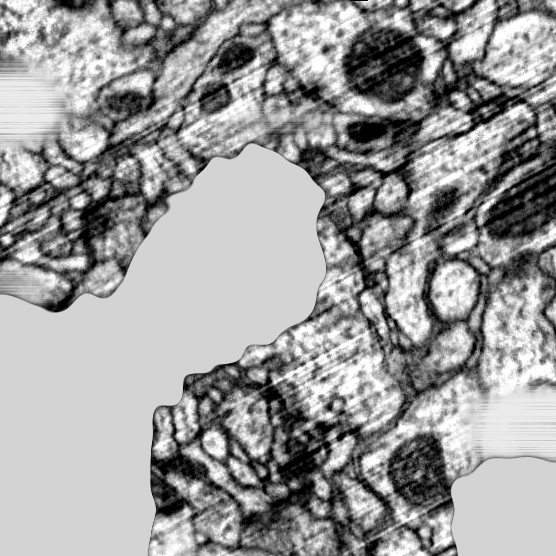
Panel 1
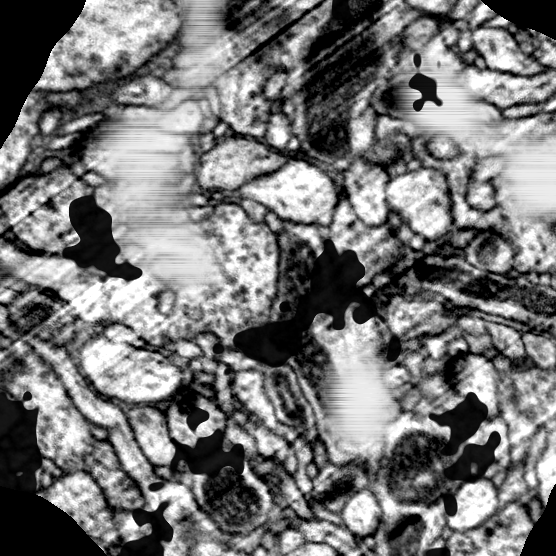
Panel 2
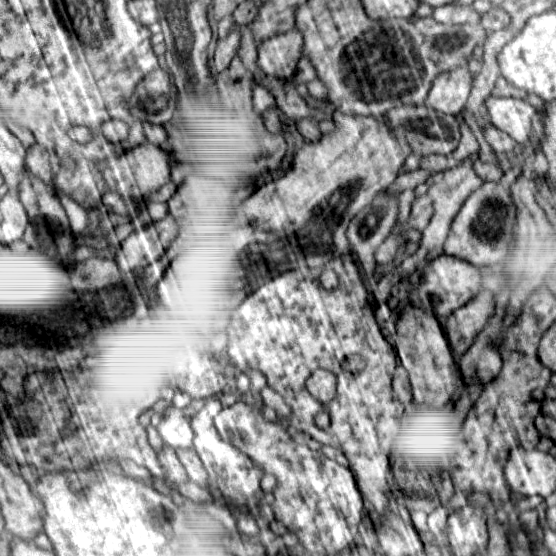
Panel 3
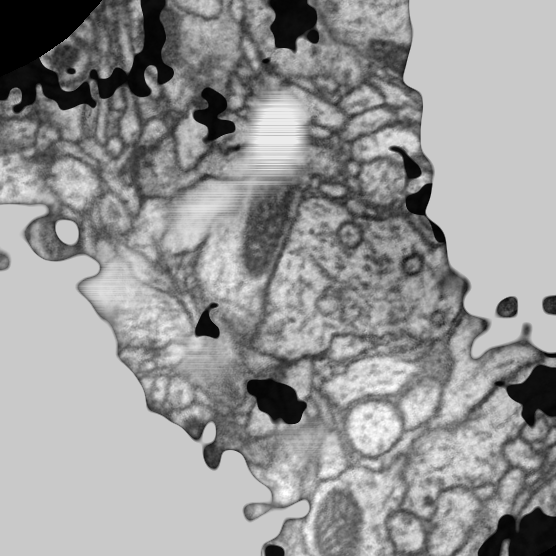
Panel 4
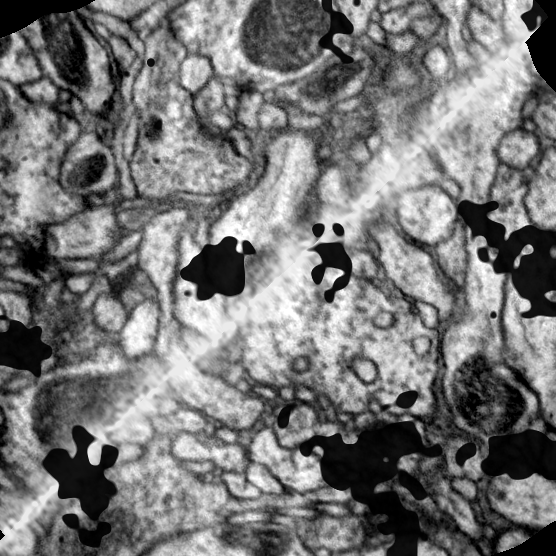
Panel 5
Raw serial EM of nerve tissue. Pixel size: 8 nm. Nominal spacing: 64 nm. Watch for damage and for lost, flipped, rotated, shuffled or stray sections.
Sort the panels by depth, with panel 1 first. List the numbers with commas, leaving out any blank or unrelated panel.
1, 4, 5, 3, 2

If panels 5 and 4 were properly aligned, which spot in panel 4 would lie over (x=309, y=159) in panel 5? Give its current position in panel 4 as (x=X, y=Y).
(x=235, y=381)

